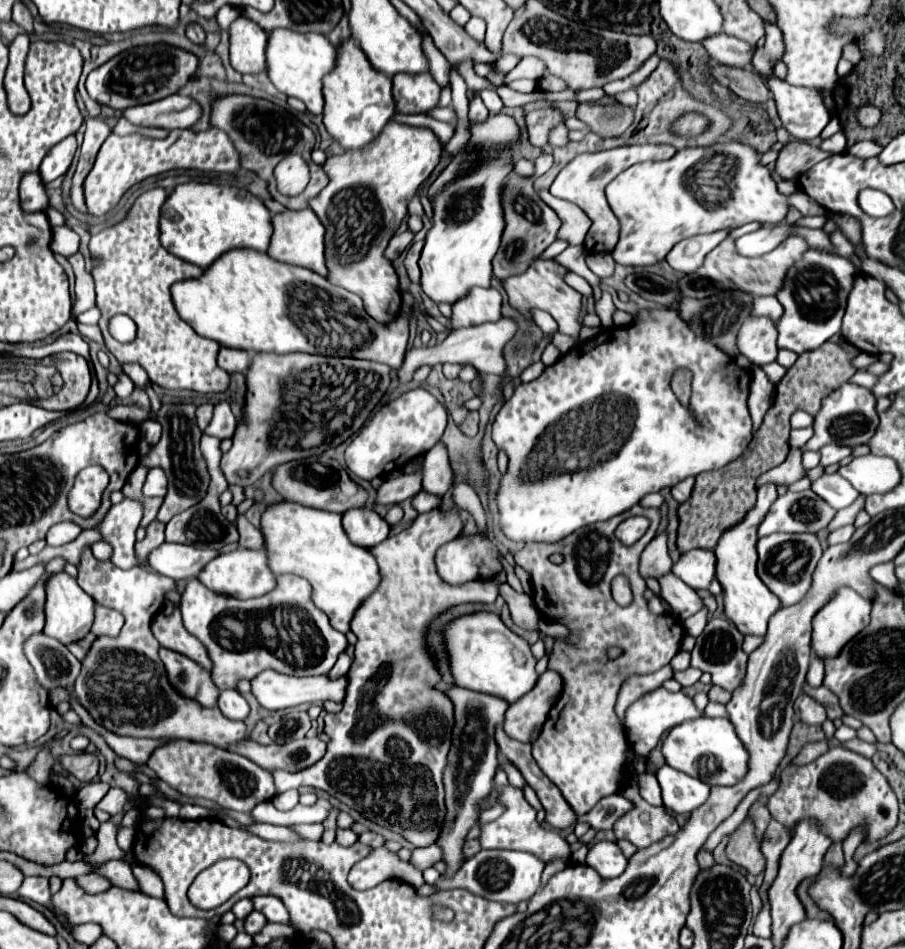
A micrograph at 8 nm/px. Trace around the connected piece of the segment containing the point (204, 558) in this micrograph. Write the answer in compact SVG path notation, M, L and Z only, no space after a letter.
M164 542L154 552L150 552L148 564L158 574L178 582L178 580L190 580L198 576L204 564L208 564L218 554L220 554L218 550L200 550L194 546Z

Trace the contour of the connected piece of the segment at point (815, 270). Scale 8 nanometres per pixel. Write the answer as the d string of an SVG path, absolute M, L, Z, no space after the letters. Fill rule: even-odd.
M808 248L802 258L788 270L786 283L777 294L784 307L782 320L778 322L778 348L802 354L820 348L828 338L838 334L846 310L846 300L858 274L860 270L850 258L838 256L836 252ZM793 284L804 284L804 314L795 302Z

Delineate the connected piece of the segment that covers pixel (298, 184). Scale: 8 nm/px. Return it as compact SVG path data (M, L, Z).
M286 156L286 160L282 160L276 166L278 190L284 196L300 194L306 188L306 176L308 176L308 168L300 168L300 158L296 156Z

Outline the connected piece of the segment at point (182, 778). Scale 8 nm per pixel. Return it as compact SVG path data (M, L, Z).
M170 740L166 746L154 750L148 760L148 768L152 768L158 778L168 782L184 796L214 800L220 806L236 812L250 814L256 804L274 798L274 778L270 772L266 772L244 756L232 754L212 744Z

